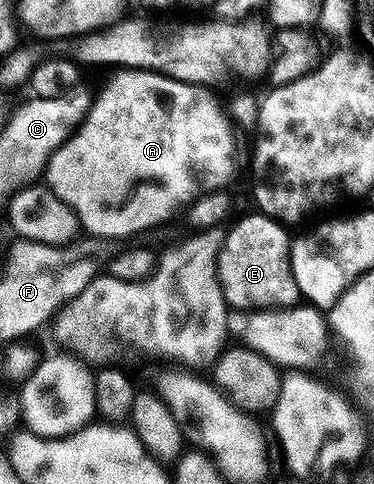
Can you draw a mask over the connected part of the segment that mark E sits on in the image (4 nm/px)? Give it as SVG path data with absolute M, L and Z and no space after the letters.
M254 213L255 215L247 215L244 219L239 219L235 224L230 224L231 232L228 230L223 236L223 248L219 250L219 284L223 290L223 296L227 302L228 308L235 309L240 307L240 312L250 313L253 311L269 311L280 307L293 307L300 302L299 286L297 285L297 277L293 277L293 265L291 264L291 244L292 236L287 236L288 228L282 223L278 223L276 219L271 219L268 215L262 213Z

